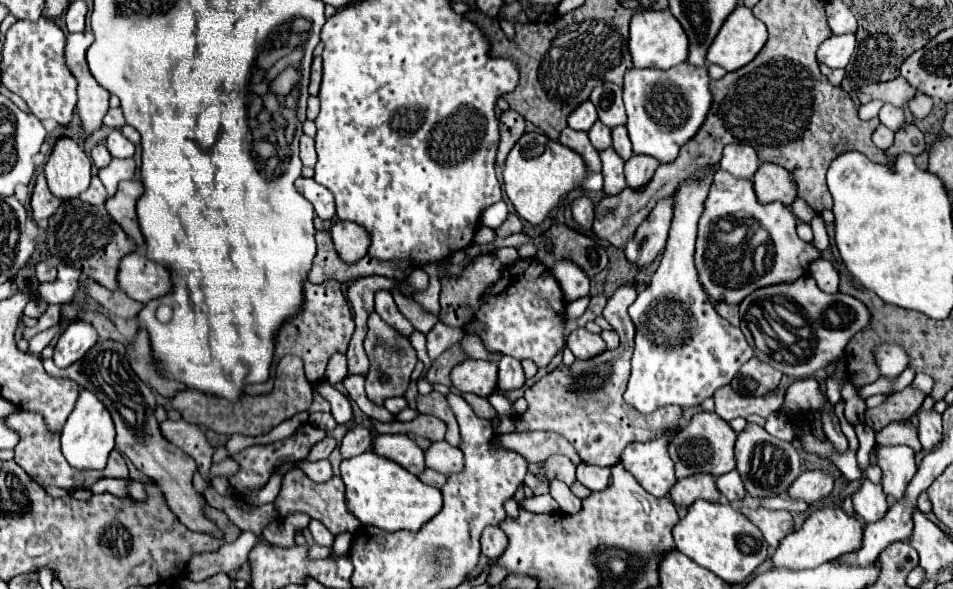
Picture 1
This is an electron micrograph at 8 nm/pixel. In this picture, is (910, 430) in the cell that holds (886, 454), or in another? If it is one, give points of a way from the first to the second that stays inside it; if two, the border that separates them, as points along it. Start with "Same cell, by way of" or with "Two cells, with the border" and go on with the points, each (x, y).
Two cells, with the border (876, 442), (883, 445), (905, 444), (907, 445), (907, 447), (911, 447), (911, 449), (913, 449), (913, 451), (916, 454)

